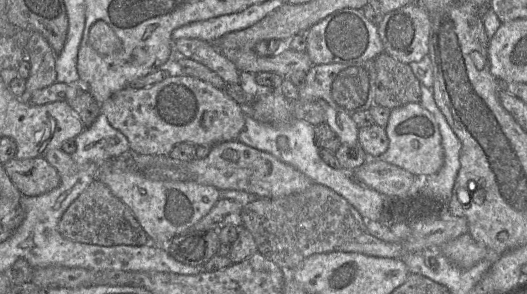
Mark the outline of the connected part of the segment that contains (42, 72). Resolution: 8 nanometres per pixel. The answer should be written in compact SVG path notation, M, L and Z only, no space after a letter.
M31 33L26 45L26 60L30 63L30 75L26 79L26 90L21 99L28 98L37 90L57 82L56 61L48 41L39 33Z

